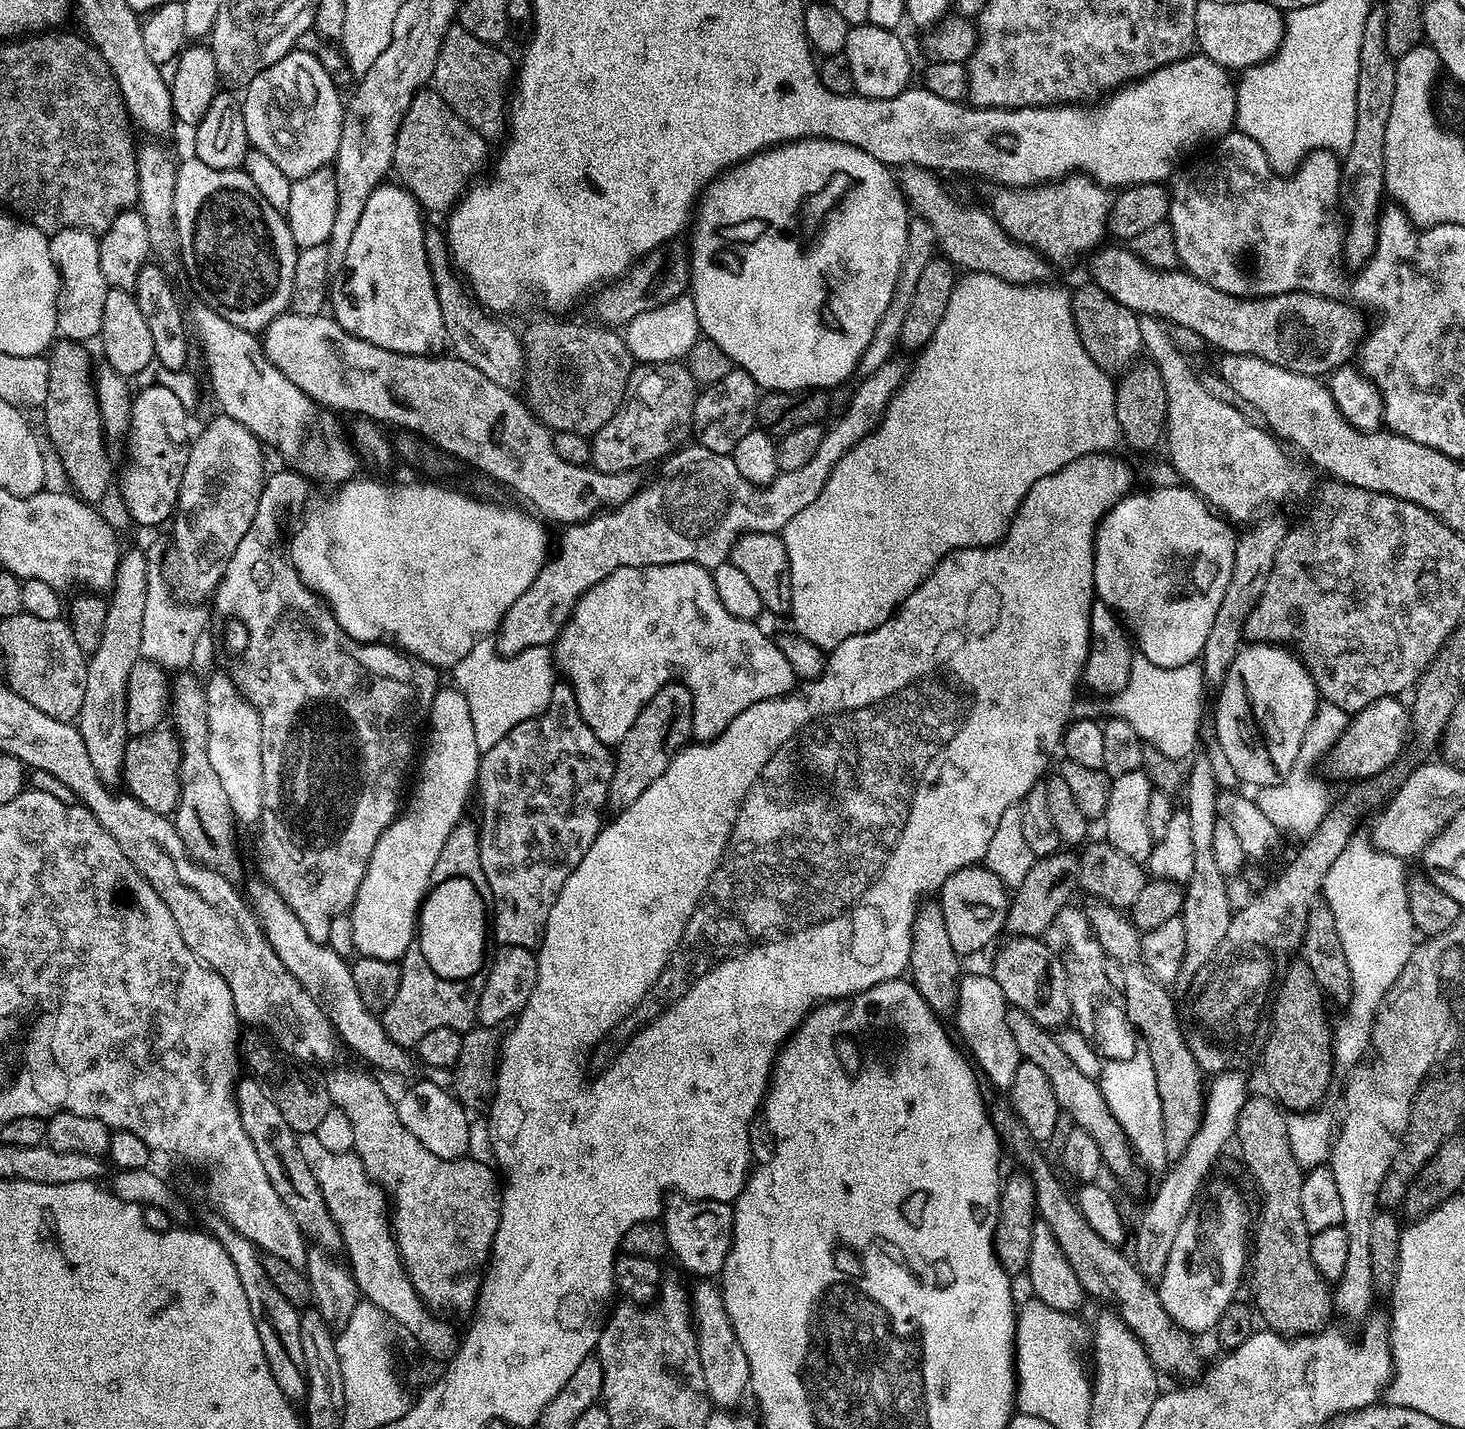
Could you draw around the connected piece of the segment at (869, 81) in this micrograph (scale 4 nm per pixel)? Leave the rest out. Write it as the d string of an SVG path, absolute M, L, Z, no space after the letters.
M870 23L849 27L843 56L850 62L850 74L854 74L854 92L865 98L894 98L909 87L912 76L912 60L908 48L890 28L879 28Z

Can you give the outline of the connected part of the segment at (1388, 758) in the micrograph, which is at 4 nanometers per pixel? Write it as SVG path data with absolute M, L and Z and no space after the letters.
M1383 696L1378 698L1378 702L1370 702L1370 706L1355 713L1348 729L1338 738L1330 753L1334 775L1352 782L1371 778L1405 755L1404 743L1407 745L1410 740L1410 712L1402 701L1394 696Z

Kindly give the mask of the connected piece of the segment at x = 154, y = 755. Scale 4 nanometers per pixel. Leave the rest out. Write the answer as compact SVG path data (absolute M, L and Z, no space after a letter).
M157 726L140 736L132 736L124 751L122 784L127 795L133 796L146 810L171 817L180 800L180 741L173 729Z

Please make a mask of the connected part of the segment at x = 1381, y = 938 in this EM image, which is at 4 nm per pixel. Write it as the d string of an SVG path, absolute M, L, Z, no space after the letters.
M1354 838L1346 846L1346 850L1342 850L1342 854L1338 854L1338 858L1334 858L1334 866L1330 866L1330 870L1324 876L1324 886L1322 889L1322 900L1328 904L1330 910L1333 911L1334 921L1337 922L1338 935L1342 940L1342 947L1345 951L1346 958L1350 966L1350 974L1352 975L1353 994L1350 1002L1347 1004L1345 1016L1341 1018L1340 1025L1337 1023L1334 1028L1334 1060L1337 1065L1348 1064L1347 1066L1355 1066L1365 1059L1366 1053L1369 1051L1372 1042L1372 1023L1376 1017L1376 1007L1382 998L1382 994L1386 994L1386 990L1390 990L1390 986L1394 982L1394 978L1398 978L1398 974L1402 970L1402 966L1406 966L1406 962L1410 958L1414 947L1414 933L1416 932L1416 924L1412 921L1412 915L1408 909L1408 877L1409 873L1404 872L1406 867L1405 861L1380 851L1375 847L1371 839Z

